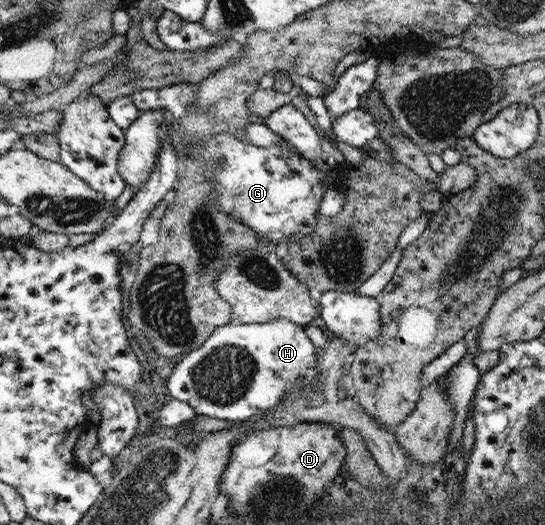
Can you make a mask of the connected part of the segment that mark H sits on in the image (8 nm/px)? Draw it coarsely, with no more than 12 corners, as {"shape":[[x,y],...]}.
{"shape":[[285,318],[215,328],[167,391],[197,415],[259,421],[319,376]]}

